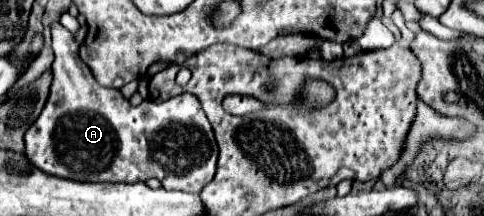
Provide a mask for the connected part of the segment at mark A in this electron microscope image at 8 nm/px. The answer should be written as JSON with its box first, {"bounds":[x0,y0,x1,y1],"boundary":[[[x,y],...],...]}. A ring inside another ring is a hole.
{"bounds":[26,23,218,193],"boundary":[[[60,23],[52,25],[52,49],[54,49],[54,81],[50,89],[48,103],[34,125],[26,131],[26,155],[36,163],[36,167],[48,171],[50,175],[60,175],[64,179],[80,179],[80,181],[106,181],[106,183],[136,183],[156,177],[162,181],[164,189],[184,191],[184,193],[200,193],[204,185],[214,179],[218,147],[214,139],[214,131],[200,107],[200,101],[190,93],[182,93],[164,103],[154,103],[144,99],[138,107],[130,105],[130,101],[118,91],[110,87],[100,87],[88,67],[84,67],[78,57],[78,43],[72,33],[66,31]]]}

